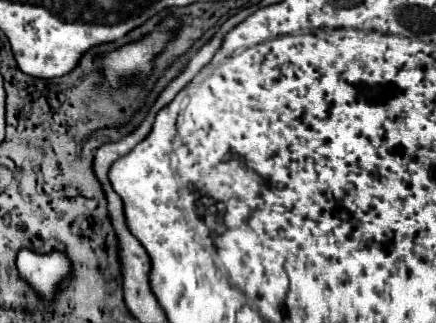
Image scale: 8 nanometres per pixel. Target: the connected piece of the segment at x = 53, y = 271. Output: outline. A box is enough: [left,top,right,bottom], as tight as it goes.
[16,249,70,291]

